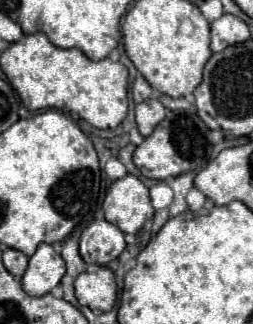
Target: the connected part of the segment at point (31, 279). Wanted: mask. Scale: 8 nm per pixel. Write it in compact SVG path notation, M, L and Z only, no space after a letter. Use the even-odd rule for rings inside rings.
M40 244L38 250L30 256L28 270L22 276L24 292L30 296L44 296L60 284L64 274L66 264L62 256L56 254L50 244Z

